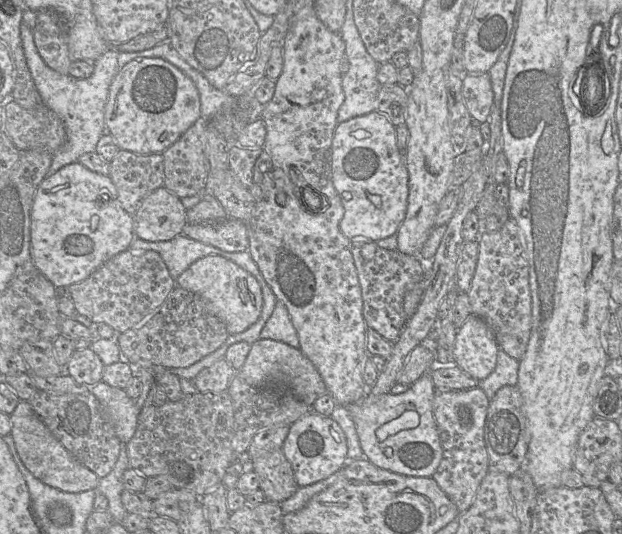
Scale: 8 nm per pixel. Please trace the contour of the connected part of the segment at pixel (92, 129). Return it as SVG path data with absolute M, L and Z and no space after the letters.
M25 23L20 25L20 36L27 66L43 103L54 111L62 121L66 131L64 145L53 154L49 174L73 162L78 162L80 156L95 152L97 143L106 133L105 108L110 86L121 68L118 64L118 51L110 48L94 65L92 75L86 79L77 79L70 75L62 75L46 65L34 42L33 29Z

